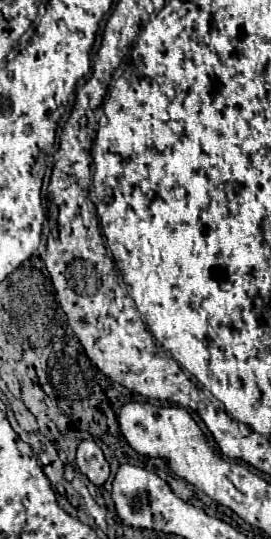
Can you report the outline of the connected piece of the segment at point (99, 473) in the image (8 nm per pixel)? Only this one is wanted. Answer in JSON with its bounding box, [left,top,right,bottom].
[77,441,109,485]

